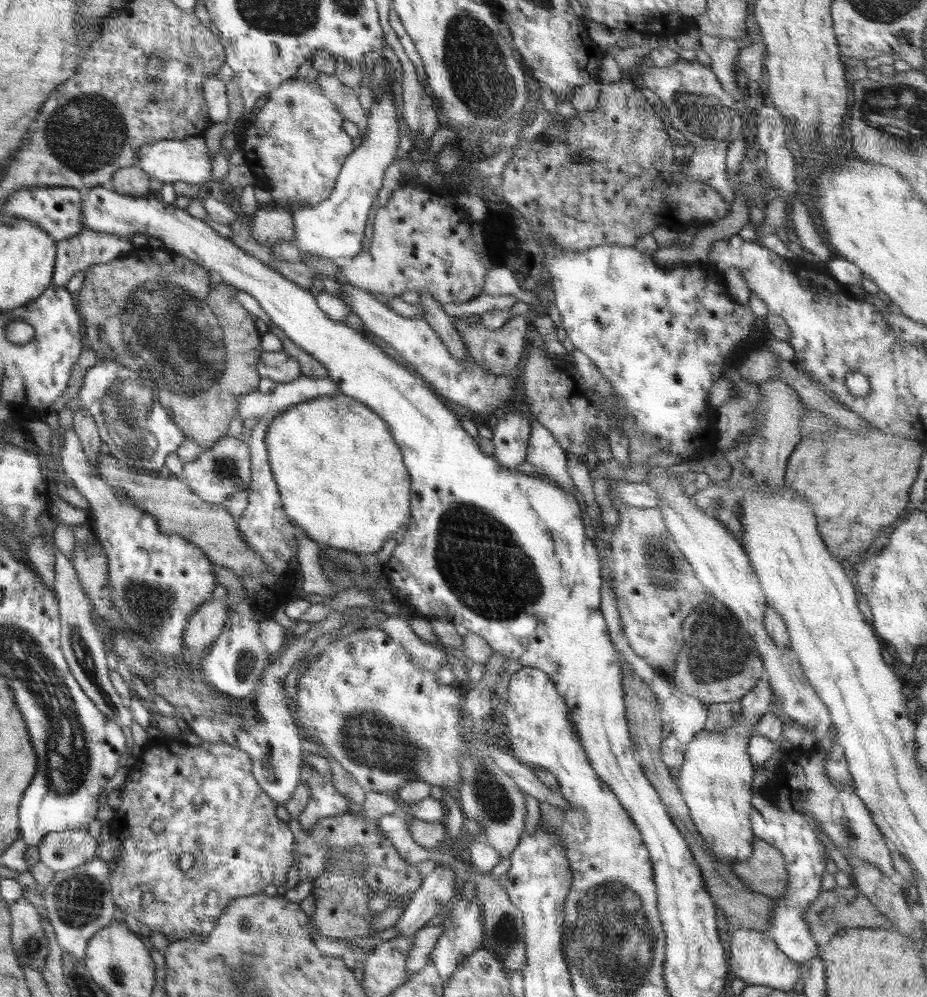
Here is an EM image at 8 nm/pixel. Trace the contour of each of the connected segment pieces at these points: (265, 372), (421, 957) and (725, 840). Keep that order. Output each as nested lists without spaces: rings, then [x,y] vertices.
[[[284,350],[262,351],[256,364],[256,373],[260,379],[268,378],[275,383],[287,383],[303,375],[298,360]]]
[[[438,925],[426,926],[416,932],[412,940],[412,947],[410,947],[410,952],[408,953],[408,959],[406,959],[406,974],[410,974],[411,977],[426,965],[426,961],[430,958],[432,949],[442,931],[444,931],[444,928]]]
[[[765,678],[741,698],[739,722],[718,732],[703,730],[685,746],[683,763],[679,767],[680,793],[684,797],[690,818],[694,821],[700,837],[708,844],[711,852],[723,864],[732,866],[735,862],[746,861],[753,852],[756,838],[750,822],[752,809],[754,765],[749,756],[750,740],[755,727],[764,715],[770,712],[771,688]]]

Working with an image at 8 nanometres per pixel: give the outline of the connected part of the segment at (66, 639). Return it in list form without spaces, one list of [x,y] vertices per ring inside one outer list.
[[[56,545],[54,548],[56,550],[54,588],[59,600],[60,648],[66,657],[66,662],[72,670],[76,682],[86,692],[86,696],[92,700],[96,708],[106,716],[106,719],[112,720],[117,726],[122,726],[122,729],[131,727],[133,724],[132,712],[124,706],[122,698],[110,681],[109,672],[111,670],[108,669],[106,662],[106,647],[90,617],[92,604],[86,597],[86,593],[82,591],[82,585],[78,581],[72,561],[64,556]]]

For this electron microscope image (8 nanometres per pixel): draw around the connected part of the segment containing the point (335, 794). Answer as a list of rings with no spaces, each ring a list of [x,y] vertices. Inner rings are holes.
[[[301,757],[299,760],[301,761],[299,783],[307,785],[310,790],[308,806],[298,817],[302,829],[310,831],[312,825],[324,817],[350,812],[349,804],[352,800],[338,792],[332,783],[324,776],[320,776],[310,764],[301,760]]]

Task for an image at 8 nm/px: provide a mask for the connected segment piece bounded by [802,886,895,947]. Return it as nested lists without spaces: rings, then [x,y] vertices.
[[[837,886],[832,890],[821,891],[802,915],[810,927],[813,939],[820,947],[830,942],[834,934],[842,928],[895,928],[894,924],[857,887],[852,886],[848,888]]]

